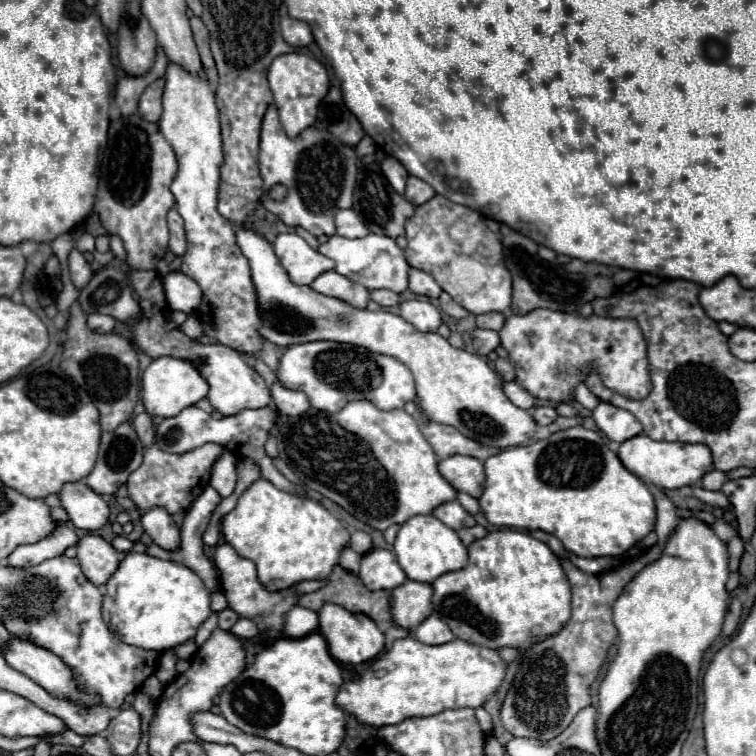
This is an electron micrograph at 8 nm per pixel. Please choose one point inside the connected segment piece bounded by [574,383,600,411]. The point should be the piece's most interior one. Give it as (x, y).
(582, 395)

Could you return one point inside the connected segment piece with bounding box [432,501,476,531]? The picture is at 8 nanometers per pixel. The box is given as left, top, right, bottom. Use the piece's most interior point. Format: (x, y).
(452, 514)

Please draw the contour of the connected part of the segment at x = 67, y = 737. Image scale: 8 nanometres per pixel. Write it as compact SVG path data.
M64 729L62 733L58 733L58 735L52 737L52 743L62 743L62 745L74 745L74 747L80 747L80 745L84 743L84 739L82 739L78 733L74 733L72 729Z

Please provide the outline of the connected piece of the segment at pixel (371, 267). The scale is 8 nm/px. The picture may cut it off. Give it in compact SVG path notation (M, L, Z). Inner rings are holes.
M370 233L362 239L346 239L340 235L332 235L326 243L322 243L318 247L318 251L336 263L336 267L334 267L336 273L348 277L350 281L364 285L368 291L390 289L394 293L402 293L408 289L410 265L404 259L404 251L396 245L396 241L392 237Z

